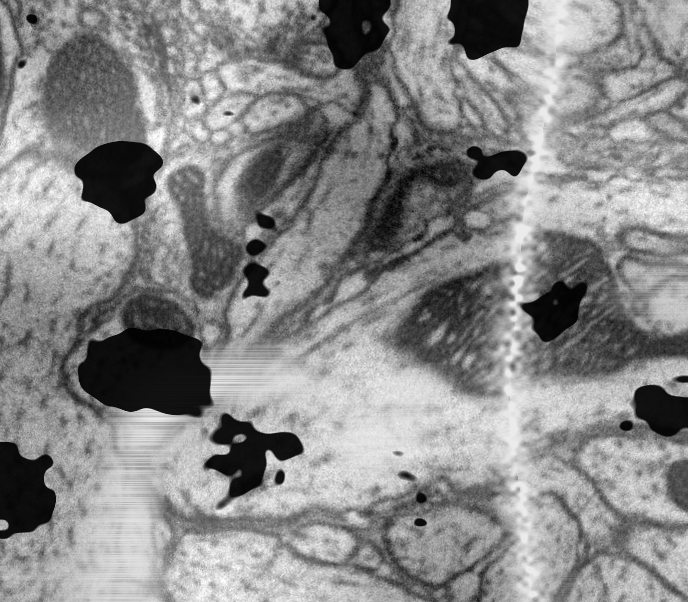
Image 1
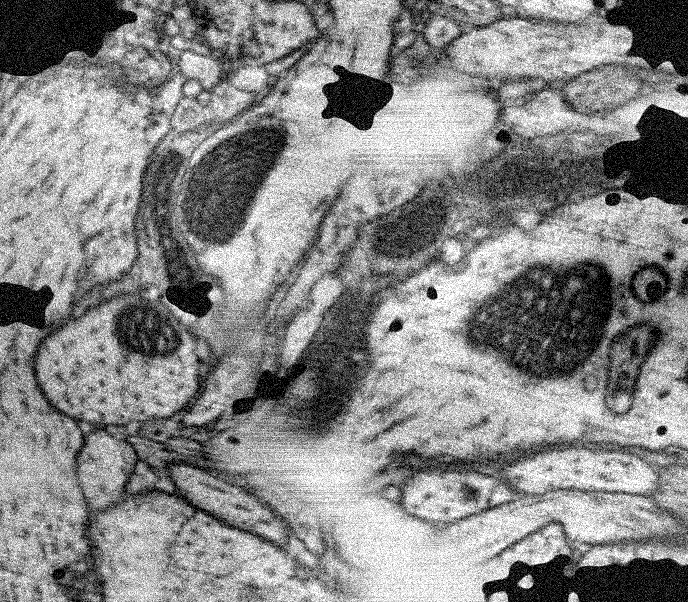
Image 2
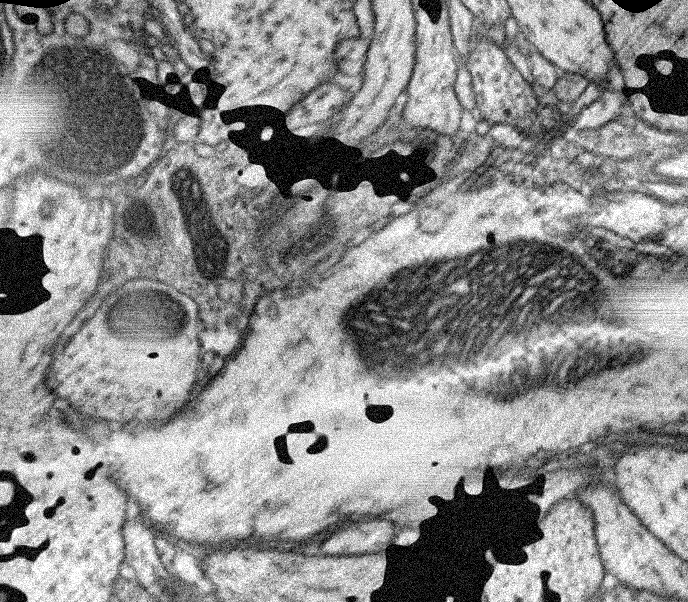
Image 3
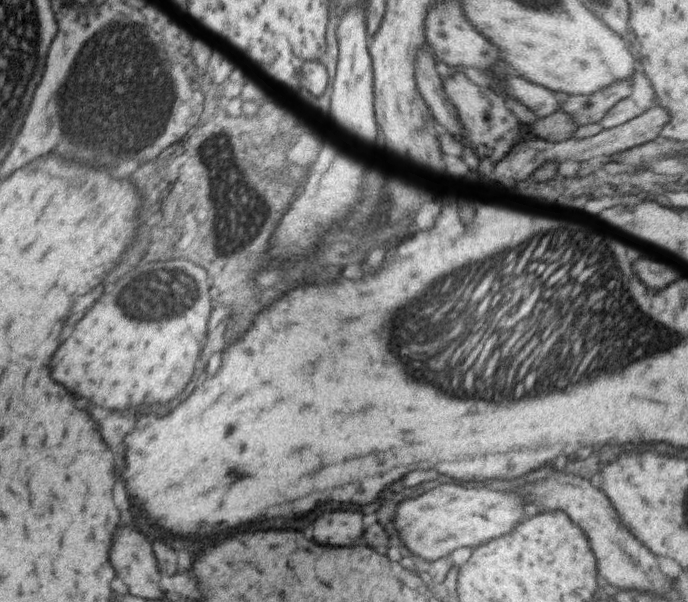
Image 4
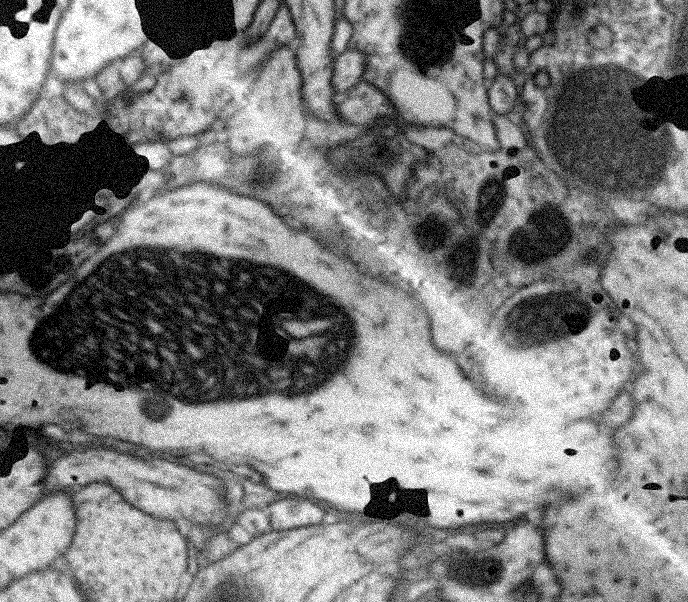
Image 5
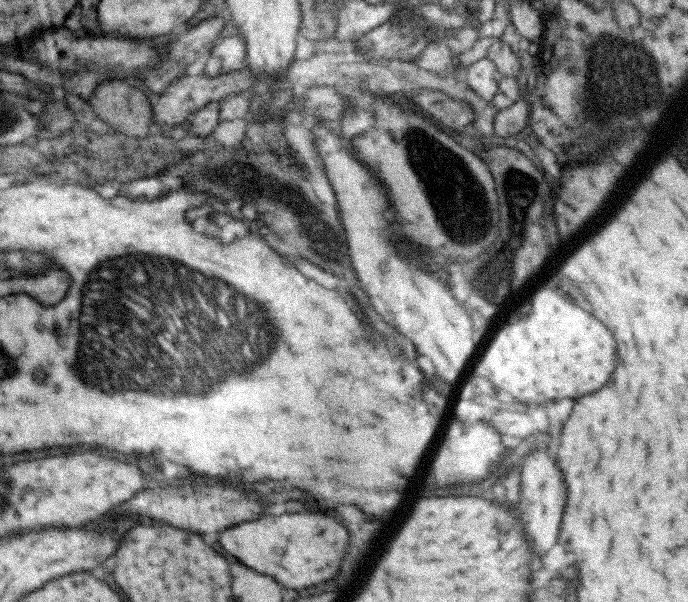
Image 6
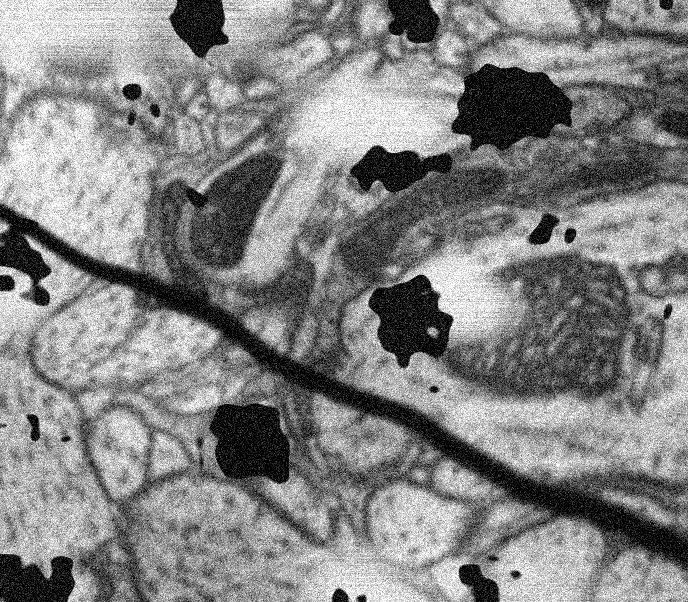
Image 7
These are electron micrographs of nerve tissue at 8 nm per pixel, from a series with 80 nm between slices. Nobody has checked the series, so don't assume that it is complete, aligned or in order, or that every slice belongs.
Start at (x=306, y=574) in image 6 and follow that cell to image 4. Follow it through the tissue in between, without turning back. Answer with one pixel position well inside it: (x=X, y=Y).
(x=433, y=524)

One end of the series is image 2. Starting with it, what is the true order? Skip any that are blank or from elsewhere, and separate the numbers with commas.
2, 7, 6, 1, 4, 3, 5

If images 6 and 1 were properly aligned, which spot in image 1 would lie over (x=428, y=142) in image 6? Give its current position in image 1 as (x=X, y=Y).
(x=270, y=145)

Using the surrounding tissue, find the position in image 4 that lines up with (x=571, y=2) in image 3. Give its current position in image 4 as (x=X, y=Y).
(x=602, y=33)

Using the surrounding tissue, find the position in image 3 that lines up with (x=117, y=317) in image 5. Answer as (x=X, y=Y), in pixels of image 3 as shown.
(x=556, y=312)

